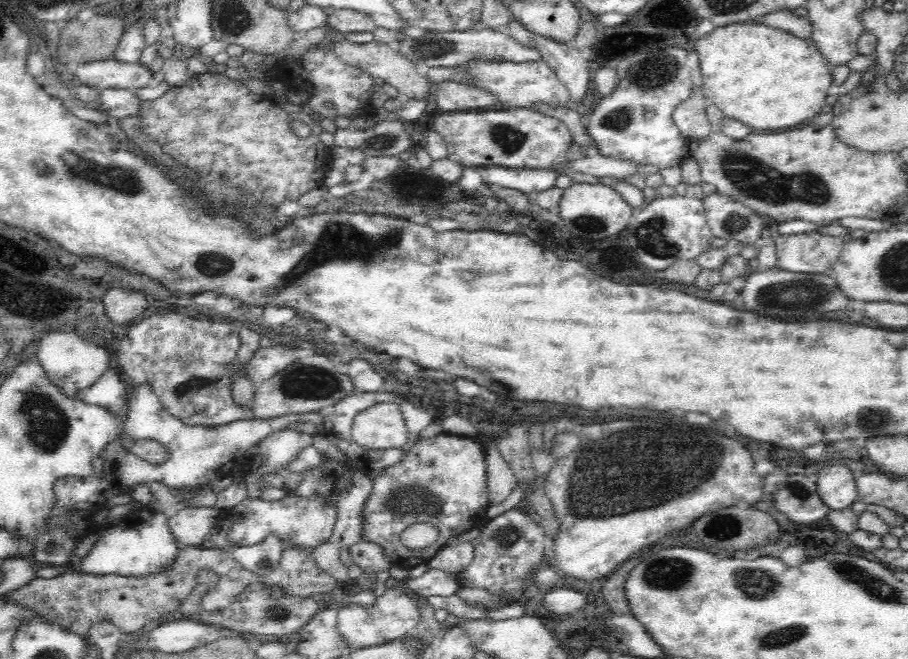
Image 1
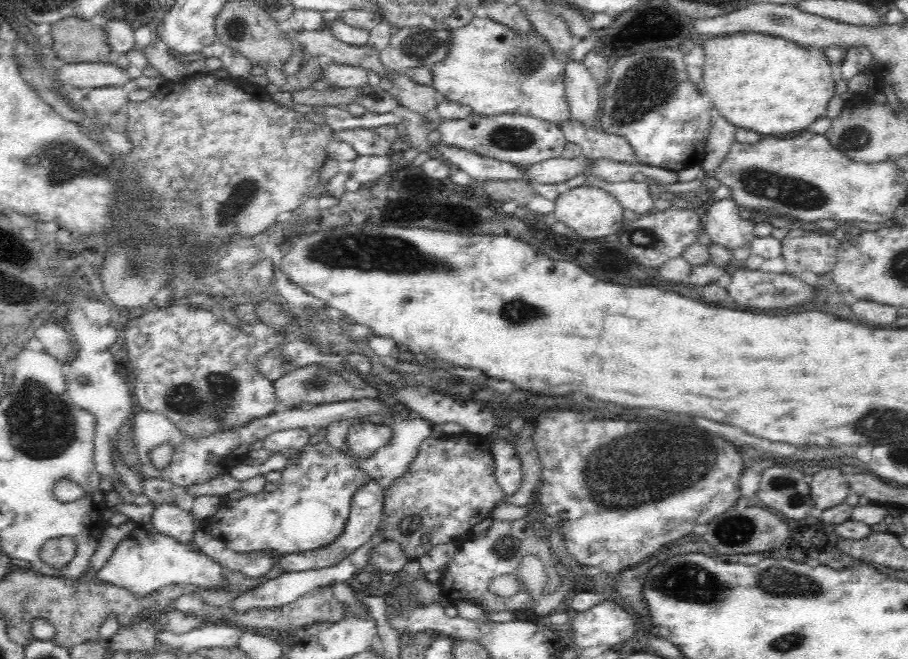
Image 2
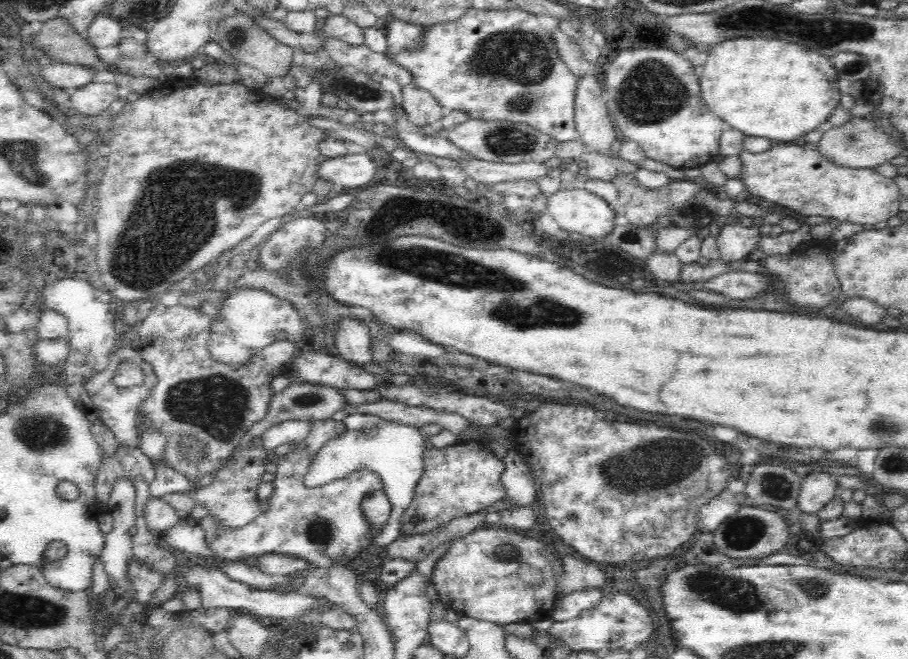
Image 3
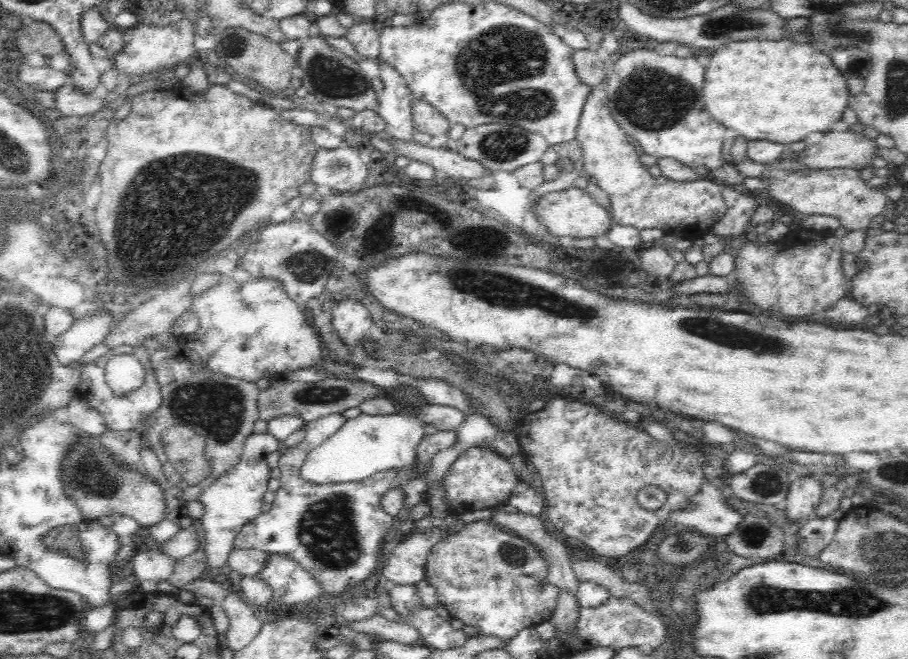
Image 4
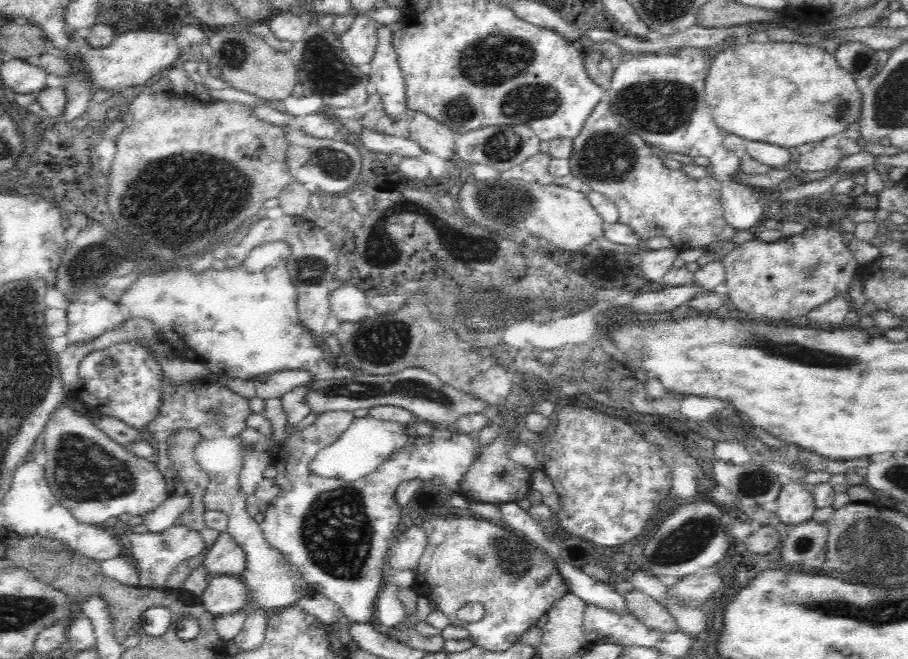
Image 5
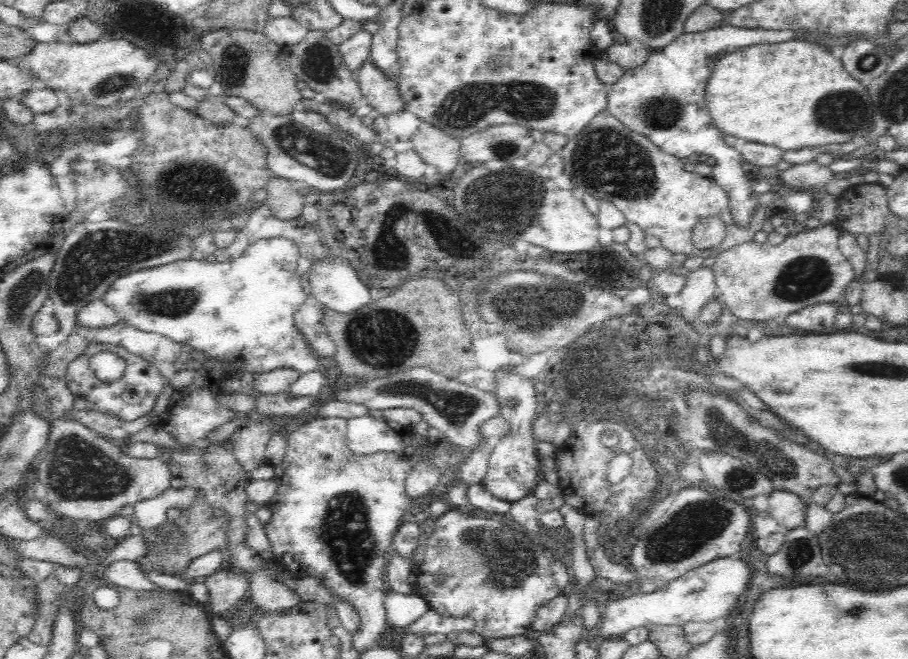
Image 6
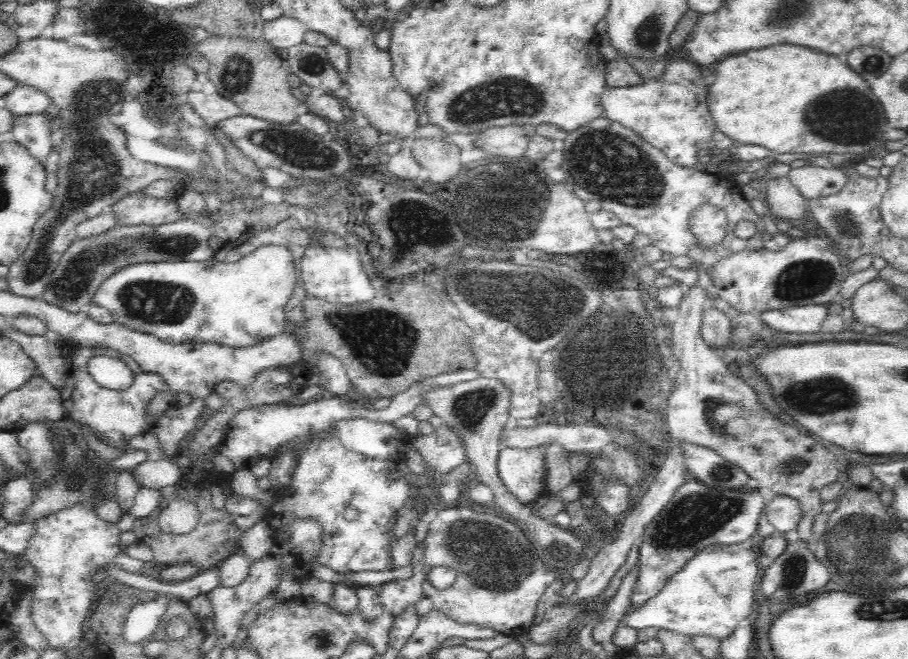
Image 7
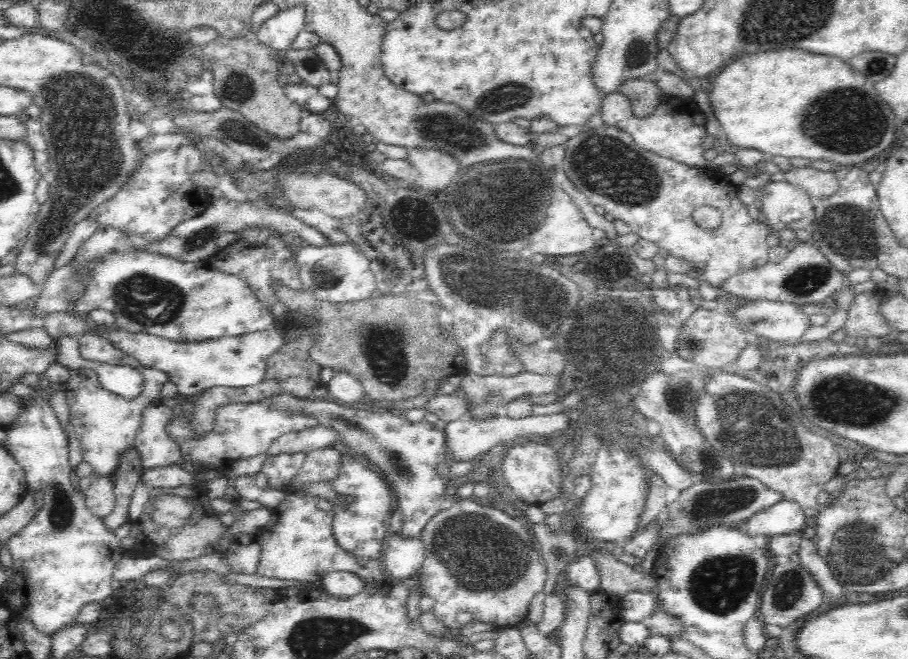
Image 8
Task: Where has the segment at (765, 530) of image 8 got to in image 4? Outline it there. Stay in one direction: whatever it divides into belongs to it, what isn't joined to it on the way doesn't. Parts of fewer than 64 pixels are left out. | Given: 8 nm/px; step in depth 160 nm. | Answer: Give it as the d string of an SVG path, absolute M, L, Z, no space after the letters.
M817 475L793 480L788 486L786 506L782 513L792 522L802 522L814 516L822 496L822 488L823 485Z

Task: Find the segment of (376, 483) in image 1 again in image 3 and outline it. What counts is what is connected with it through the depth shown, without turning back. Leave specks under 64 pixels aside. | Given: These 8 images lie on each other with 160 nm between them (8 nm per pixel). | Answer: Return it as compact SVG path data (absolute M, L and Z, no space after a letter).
M472 441L443 449L428 447L423 452L424 470L417 482L410 508L401 518L401 535L430 532L442 524L476 514L505 499L501 478L506 469L503 460L498 460L488 444Z

